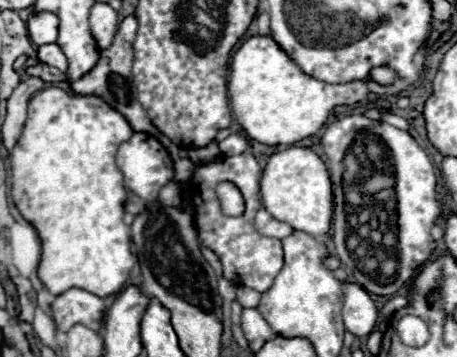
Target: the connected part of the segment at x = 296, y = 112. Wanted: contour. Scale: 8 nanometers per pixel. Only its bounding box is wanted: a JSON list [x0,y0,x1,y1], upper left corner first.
[228,36,368,144]

